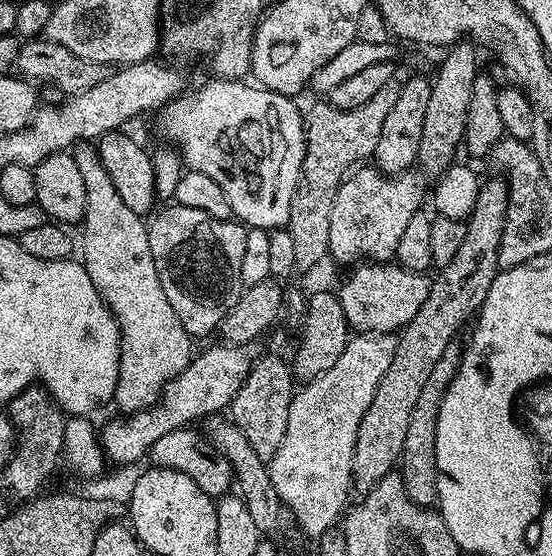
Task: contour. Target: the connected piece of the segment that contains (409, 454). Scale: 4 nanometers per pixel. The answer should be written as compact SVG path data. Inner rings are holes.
M454 343L443 351L439 363L431 370L431 376L427 379L427 387L423 387L423 392L419 395L419 400L415 403L415 411L411 411L411 420L407 423L407 435L403 438L403 451L399 462L399 472L401 482L407 491L407 495L416 505L429 507L437 500L437 468L435 467L435 423L439 415L441 400L453 382L453 376L457 373L457 368L461 362L463 352L462 346Z

